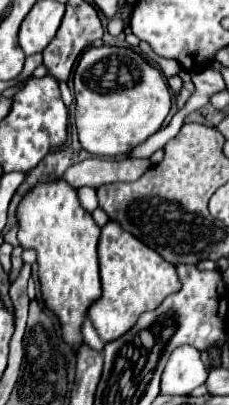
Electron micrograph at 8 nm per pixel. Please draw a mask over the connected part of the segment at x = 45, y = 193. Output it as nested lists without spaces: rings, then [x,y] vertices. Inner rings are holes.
[[[64,180],[36,186],[20,202],[16,216],[20,224],[20,246],[32,248],[36,252],[38,280],[44,304],[56,314],[62,328],[62,338],[76,354],[82,346],[80,328],[86,320],[88,308],[102,294],[96,254],[100,228],[96,226],[92,216],[82,210],[76,190],[72,190],[72,186],[68,186]]]

